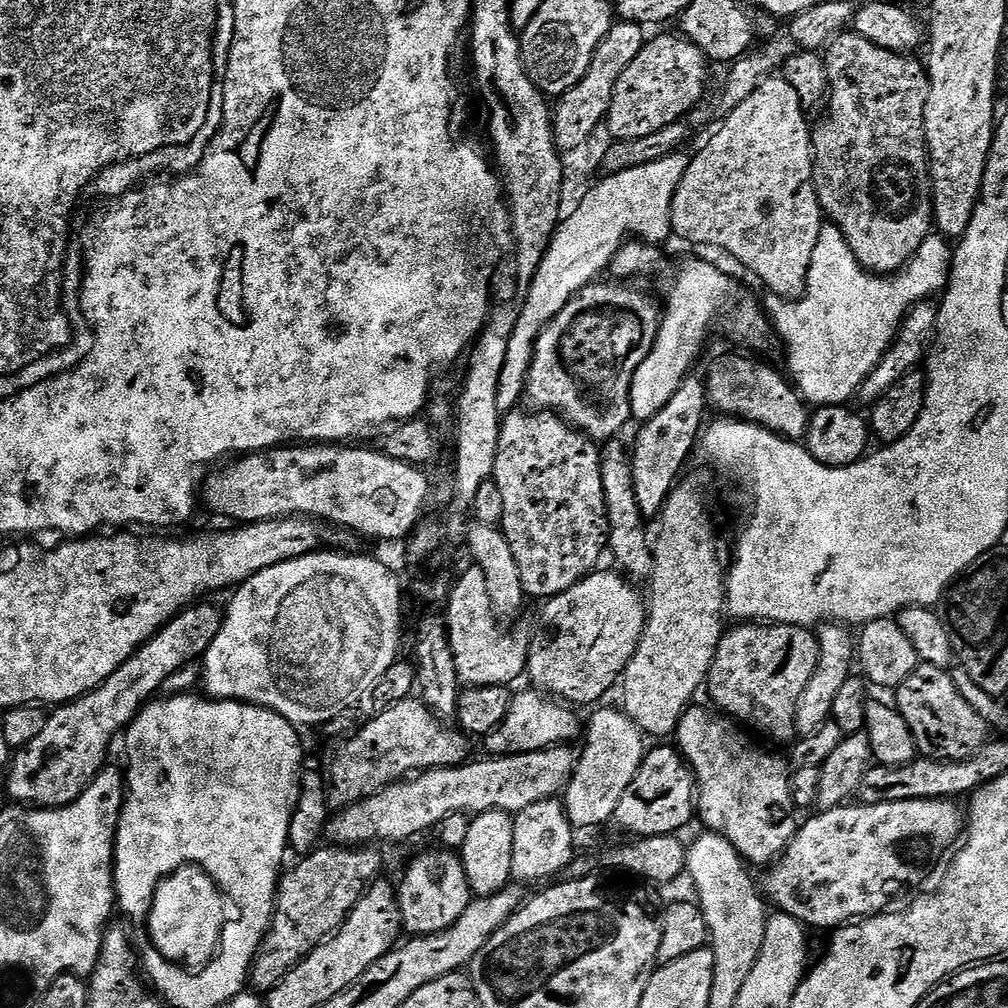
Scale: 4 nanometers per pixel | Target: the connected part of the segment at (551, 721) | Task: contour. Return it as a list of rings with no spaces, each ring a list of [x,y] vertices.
[[[531,691],[518,693],[509,702],[508,713],[505,714],[504,720],[502,716],[502,723],[499,727],[487,733],[486,740],[488,740],[489,753],[492,756],[517,756],[523,752],[537,752],[543,748],[564,746],[572,742],[568,740],[574,739],[579,732],[581,735],[582,720],[580,724],[579,718],[572,713],[575,711],[571,707],[539,691]]]

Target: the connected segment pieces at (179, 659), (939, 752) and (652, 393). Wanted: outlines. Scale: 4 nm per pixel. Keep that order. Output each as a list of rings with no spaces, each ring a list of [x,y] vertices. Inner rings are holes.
[[[196,602],[176,613],[151,640],[140,645],[131,658],[114,670],[103,683],[97,685],[85,696],[77,700],[70,700],[59,705],[53,716],[45,719],[42,730],[31,740],[23,744],[11,757],[8,772],[8,792],[13,796],[15,803],[20,806],[28,805],[37,808],[61,808],[74,802],[88,789],[89,784],[96,779],[101,768],[105,767],[108,756],[108,743],[117,736],[121,730],[127,729],[133,716],[140,710],[142,702],[155,697],[168,683],[168,677],[175,674],[183,664],[199,661],[207,652],[208,647],[214,642],[222,623],[221,609],[216,609],[212,604]]]
[[[917,663],[914,671],[895,689],[894,707],[910,726],[921,757],[933,760],[963,760],[971,757],[989,739],[990,727],[969,706],[952,682],[951,671],[933,664]]]
[[[688,260],[680,268],[668,292],[668,308],[663,309],[656,345],[648,351],[632,379],[633,389],[648,388],[648,400],[632,400],[632,415],[645,422],[658,414],[673,398],[686,376],[693,371],[692,363],[700,356],[700,347],[708,340],[708,331],[716,315],[724,308],[724,300],[732,300],[740,288],[720,268],[704,260]]]

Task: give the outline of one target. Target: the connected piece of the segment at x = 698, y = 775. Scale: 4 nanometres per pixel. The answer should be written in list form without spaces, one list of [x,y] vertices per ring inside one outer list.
[[[689,706],[680,714],[674,729],[674,744],[680,755],[688,761],[688,767],[692,769],[696,779],[694,808],[698,820],[708,827],[705,829],[709,833],[726,837],[749,865],[771,865],[787,848],[798,827],[798,820],[792,817],[794,803],[789,769],[786,764],[784,769],[784,764],[778,757],[771,756],[760,748],[747,748],[748,740],[743,736],[745,733],[731,719],[725,718],[711,707],[696,707]]]

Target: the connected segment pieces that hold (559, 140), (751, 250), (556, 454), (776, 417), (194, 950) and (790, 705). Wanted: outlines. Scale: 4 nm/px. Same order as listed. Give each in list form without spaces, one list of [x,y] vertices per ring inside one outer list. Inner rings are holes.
[[[613,23],[609,34],[592,56],[589,70],[569,92],[559,97],[554,104],[554,131],[556,146],[561,153],[581,148],[591,135],[605,123],[610,98],[622,70],[638,56],[646,43],[645,29],[638,24]]]
[[[773,74],[746,98],[726,117],[721,120],[718,127],[711,133],[712,137],[704,144],[704,149],[695,157],[689,159],[686,174],[682,174],[682,182],[678,182],[678,190],[672,199],[672,232],[680,235],[682,239],[689,240],[692,244],[705,244],[708,248],[721,248],[729,252],[744,268],[749,268],[776,298],[798,298],[804,293],[808,281],[808,268],[814,254],[814,246],[818,246],[818,234],[822,227],[822,213],[820,203],[816,197],[816,187],[812,185],[812,135],[810,124],[804,121],[806,111],[803,102],[798,98],[798,90],[786,82],[783,75]]]
[[[547,410],[516,411],[509,411],[500,421],[500,437],[498,438],[498,448],[492,466],[492,480],[494,485],[496,484],[494,492],[502,502],[499,527],[504,533],[506,542],[510,542],[510,551],[514,554],[514,562],[518,564],[518,574],[522,578],[522,590],[525,597],[532,599],[533,596],[534,599],[540,600],[539,602],[547,602],[552,597],[570,590],[579,580],[591,576],[593,572],[597,571],[599,564],[596,563],[599,562],[600,555],[605,555],[608,520],[605,516],[603,484],[600,477],[602,458],[596,453],[597,445],[590,442],[589,437],[585,436],[579,428],[573,428],[565,420],[560,419],[556,413]]]
[[[730,354],[722,357],[706,375],[707,407],[719,415],[746,420],[768,428],[785,439],[803,441],[807,437],[809,409],[791,383],[770,366],[753,357]]]
[[[195,866],[179,868],[156,885],[152,909],[146,927],[152,939],[151,947],[172,963],[199,970],[216,955],[220,947],[220,933],[226,923],[226,897],[202,869]]]
[[[740,622],[735,626],[721,635],[708,666],[706,692],[712,695],[711,703],[745,729],[753,728],[772,740],[791,741],[797,735],[800,695],[818,666],[819,639],[799,624]]]

